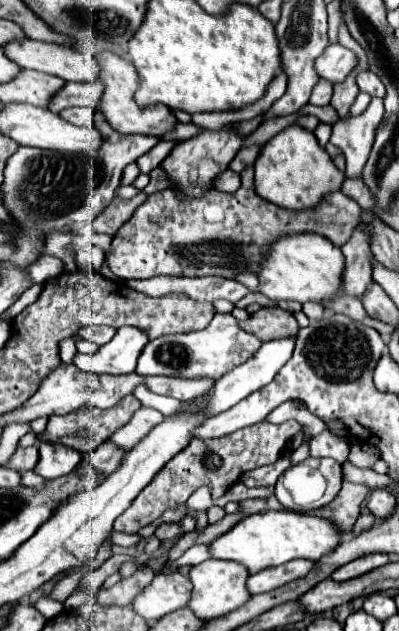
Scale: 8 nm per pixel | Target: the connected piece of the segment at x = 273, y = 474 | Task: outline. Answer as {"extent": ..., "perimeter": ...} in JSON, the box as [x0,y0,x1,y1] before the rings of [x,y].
{"extent":[242,453,292,487],"perimeter":[[[284,453],[284,455],[282,455],[282,459],[278,459],[276,463],[244,473],[242,475],[242,482],[246,483],[246,487],[274,485],[274,483],[276,483],[276,479],[280,477],[280,473],[284,473],[290,465],[292,465],[292,463],[290,463],[290,453]]]}

